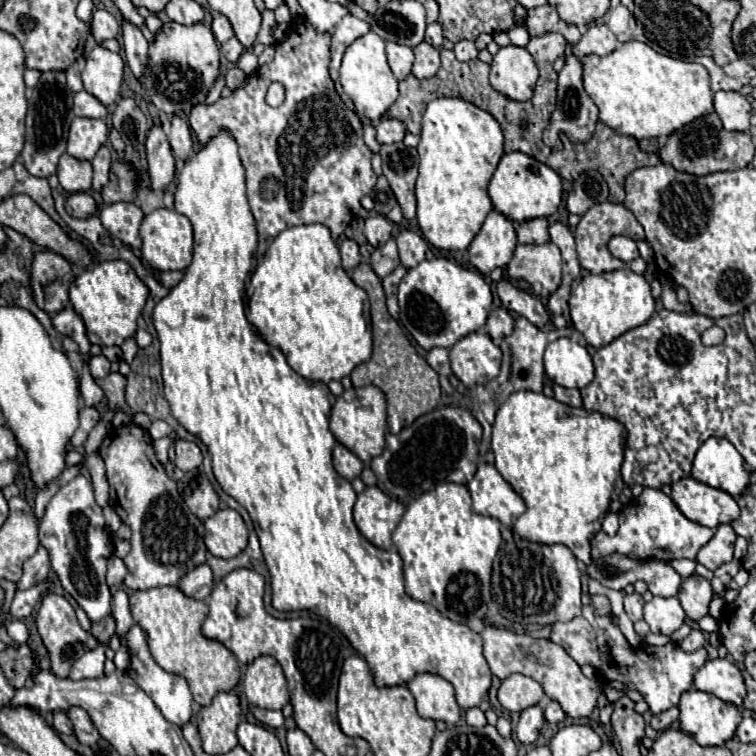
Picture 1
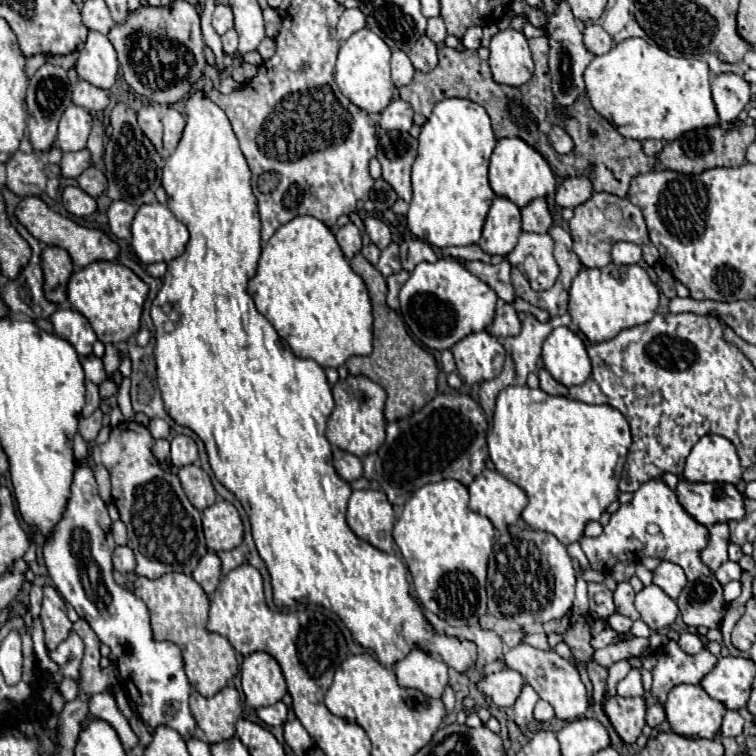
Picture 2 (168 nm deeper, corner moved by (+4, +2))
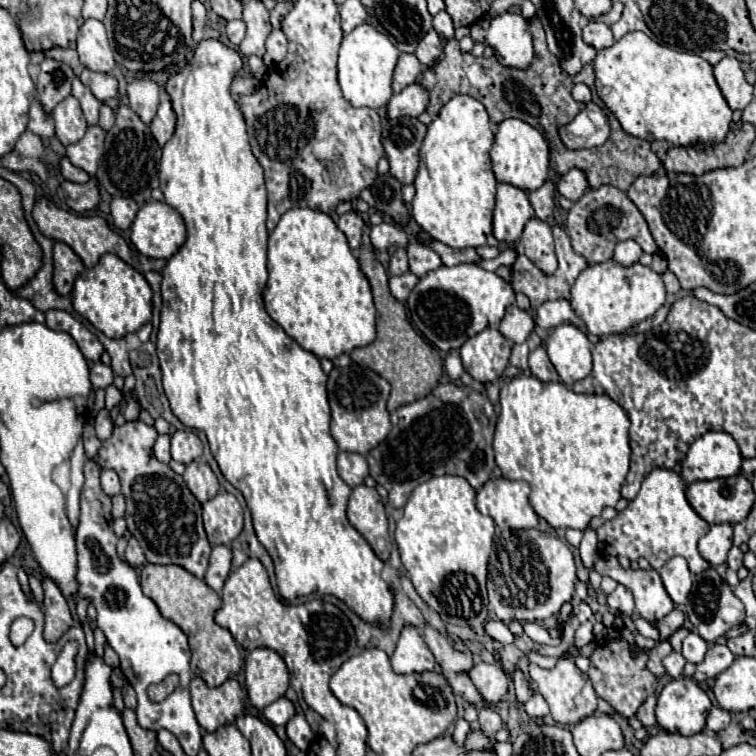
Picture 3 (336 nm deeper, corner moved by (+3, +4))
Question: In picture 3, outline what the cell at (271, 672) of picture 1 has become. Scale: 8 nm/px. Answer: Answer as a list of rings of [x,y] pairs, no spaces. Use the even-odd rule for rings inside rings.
[[[254,649],[246,655],[246,691],[256,709],[280,699],[290,683],[284,659],[272,649]]]

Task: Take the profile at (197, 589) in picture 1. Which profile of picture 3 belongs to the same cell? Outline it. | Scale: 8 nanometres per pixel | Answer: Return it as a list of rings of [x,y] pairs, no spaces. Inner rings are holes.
[[[216,545],[216,547],[212,549],[210,567],[208,567],[208,571],[206,571],[204,581],[206,581],[216,593],[220,593],[222,587],[224,587],[224,581],[226,581],[228,575],[230,575],[230,569],[232,569],[232,549],[226,547],[226,545]]]

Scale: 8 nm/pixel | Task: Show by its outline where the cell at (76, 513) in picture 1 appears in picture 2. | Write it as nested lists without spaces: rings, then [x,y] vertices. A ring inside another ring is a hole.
[[[77,467],[71,483],[71,495],[61,521],[43,543],[43,557],[55,589],[73,605],[77,615],[89,623],[97,637],[111,647],[119,677],[137,705],[139,717],[149,725],[167,725],[189,739],[195,731],[195,719],[189,711],[191,685],[183,671],[183,659],[177,645],[155,641],[149,625],[149,611],[141,599],[113,581],[111,519],[97,493],[97,483],[89,467]]]

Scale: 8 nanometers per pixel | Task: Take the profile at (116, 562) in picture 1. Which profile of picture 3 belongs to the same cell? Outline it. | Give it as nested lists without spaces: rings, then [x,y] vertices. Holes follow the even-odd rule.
[[[130,537],[130,539],[128,539],[128,547],[126,547],[126,561],[128,561],[130,565],[134,565],[134,567],[140,567],[140,565],[144,565],[144,563],[146,563],[144,551],[142,551],[140,543],[138,543],[134,537]]]

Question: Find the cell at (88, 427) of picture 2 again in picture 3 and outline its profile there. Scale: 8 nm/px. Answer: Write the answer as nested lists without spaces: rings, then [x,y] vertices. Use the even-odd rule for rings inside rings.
[[[102,409],[98,415],[96,415],[96,435],[100,441],[106,441],[110,435],[112,435],[112,421],[110,421],[110,411],[108,409]]]

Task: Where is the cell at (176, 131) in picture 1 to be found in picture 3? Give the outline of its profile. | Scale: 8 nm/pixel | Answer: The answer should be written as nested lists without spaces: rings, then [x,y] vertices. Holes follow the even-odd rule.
[[[166,93],[160,95],[158,113],[156,113],[156,117],[150,121],[148,127],[150,127],[154,139],[158,141],[160,147],[162,147],[166,141],[170,141],[170,137],[174,135],[174,111],[172,111],[172,105],[170,105],[170,99],[166,97]]]

